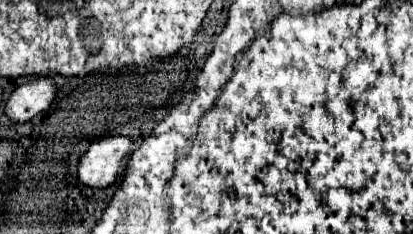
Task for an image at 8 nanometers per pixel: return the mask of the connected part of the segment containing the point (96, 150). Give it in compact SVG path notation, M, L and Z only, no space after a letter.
M110 135L94 141L80 159L78 179L96 189L114 185L130 151L132 139L126 135Z

